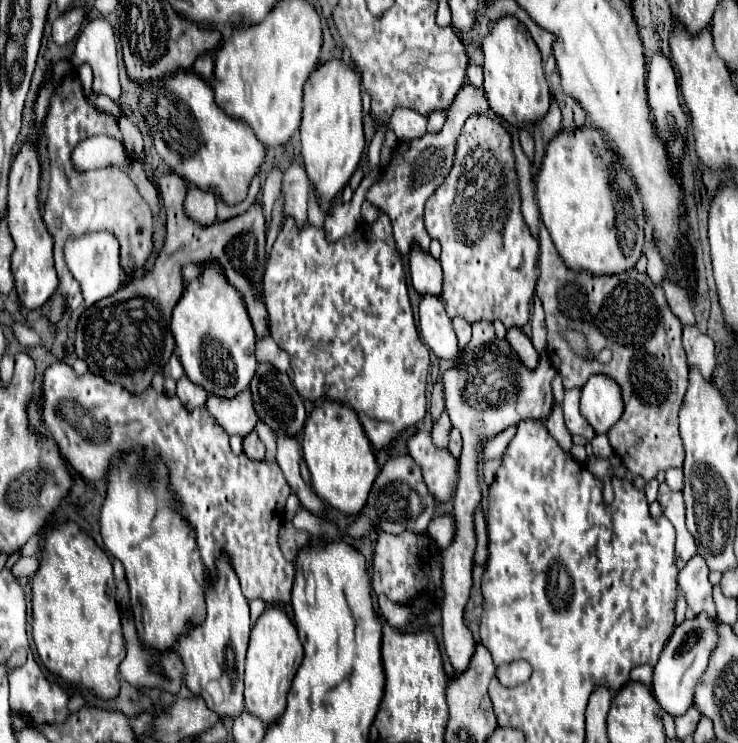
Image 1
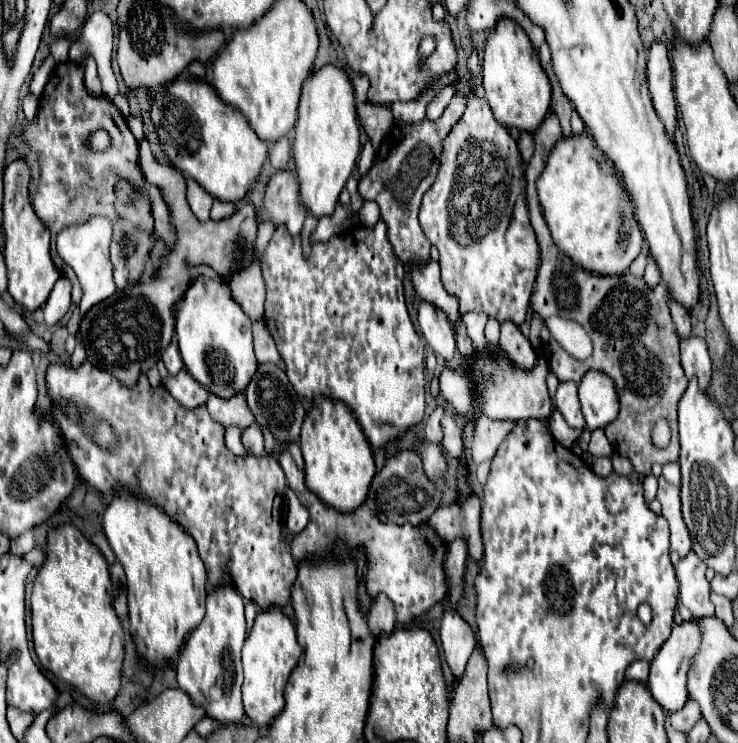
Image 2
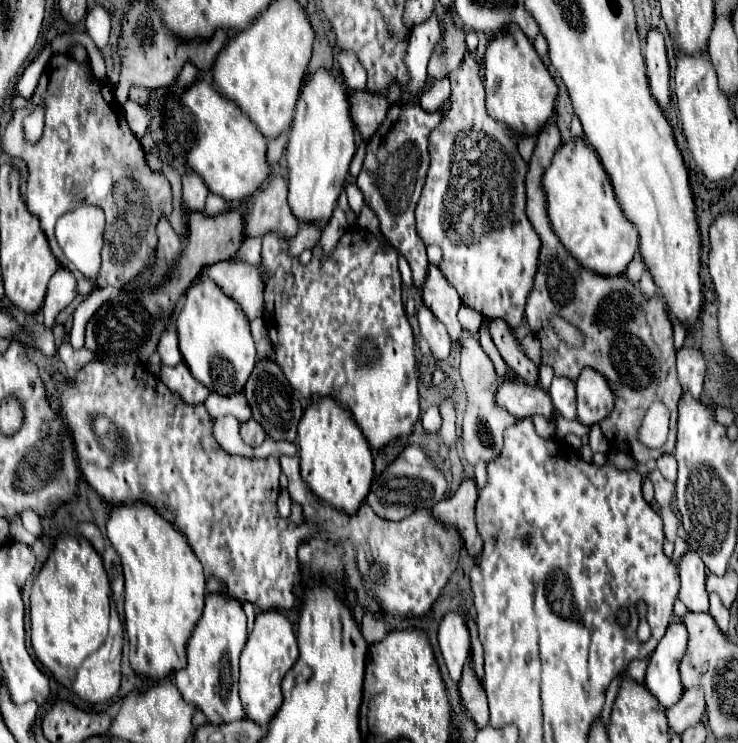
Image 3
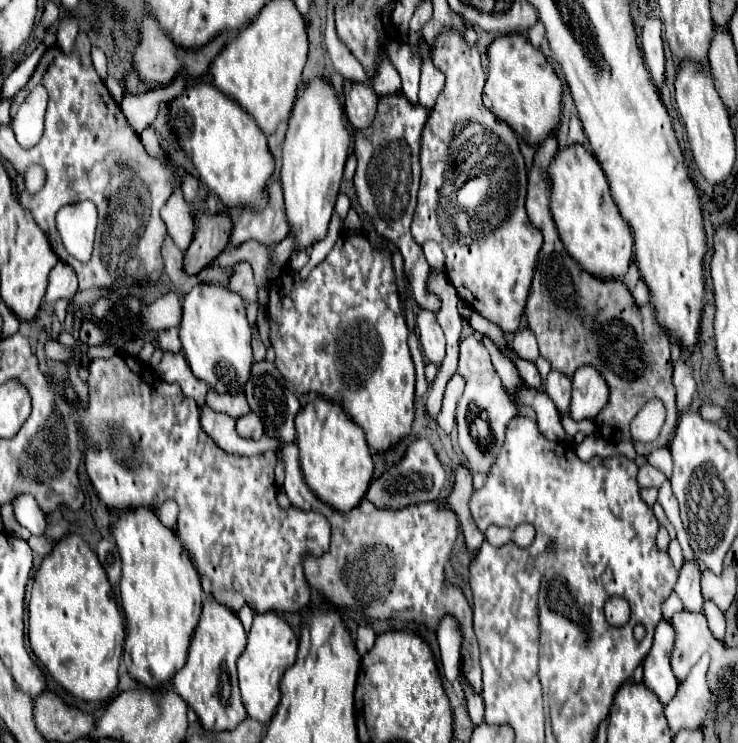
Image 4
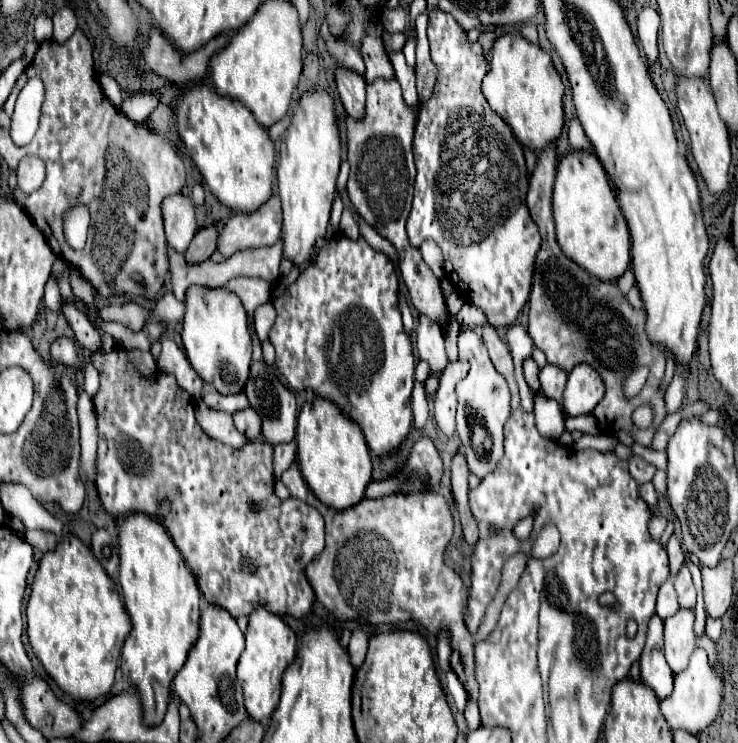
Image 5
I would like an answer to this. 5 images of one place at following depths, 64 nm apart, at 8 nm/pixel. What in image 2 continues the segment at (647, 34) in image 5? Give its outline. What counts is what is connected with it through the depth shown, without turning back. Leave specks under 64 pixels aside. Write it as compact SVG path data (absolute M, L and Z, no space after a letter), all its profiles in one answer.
M654 42L648 52L648 90L658 118L662 120L666 134L674 138L678 130L678 104L674 98L672 64L664 44Z

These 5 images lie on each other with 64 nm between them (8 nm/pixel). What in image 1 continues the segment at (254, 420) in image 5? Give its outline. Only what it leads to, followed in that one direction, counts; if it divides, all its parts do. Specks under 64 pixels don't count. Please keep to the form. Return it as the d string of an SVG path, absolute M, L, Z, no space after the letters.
M256 432L248 434L244 438L244 454L250 458L250 460L258 460L262 462L264 460L264 444L260 442L260 438L256 436Z

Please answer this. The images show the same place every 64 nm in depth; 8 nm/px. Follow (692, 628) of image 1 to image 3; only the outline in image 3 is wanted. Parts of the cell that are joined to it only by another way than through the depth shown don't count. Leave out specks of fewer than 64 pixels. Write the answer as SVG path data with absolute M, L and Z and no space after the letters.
M672 622L664 634L664 638L660 640L656 652L652 654L650 662L648 662L648 670L646 670L646 688L656 696L656 700L664 706L664 708L672 708L680 696L682 696L682 680L680 680L680 656L684 656L688 648L688 630L684 628L684 624L680 622Z

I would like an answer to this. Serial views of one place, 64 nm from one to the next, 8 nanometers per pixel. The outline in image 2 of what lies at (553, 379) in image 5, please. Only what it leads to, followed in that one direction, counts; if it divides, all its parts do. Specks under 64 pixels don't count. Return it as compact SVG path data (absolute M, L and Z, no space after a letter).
M562 382L558 386L554 402L570 428L586 428L584 416L580 412L580 404L578 404L578 386L574 382Z

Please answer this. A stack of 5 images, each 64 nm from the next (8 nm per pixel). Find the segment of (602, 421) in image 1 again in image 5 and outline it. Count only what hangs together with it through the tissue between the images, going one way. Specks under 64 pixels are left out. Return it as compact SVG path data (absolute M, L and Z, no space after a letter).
M578 364L568 374L564 390L564 412L568 416L592 414L592 408L604 398L604 382L590 364Z

